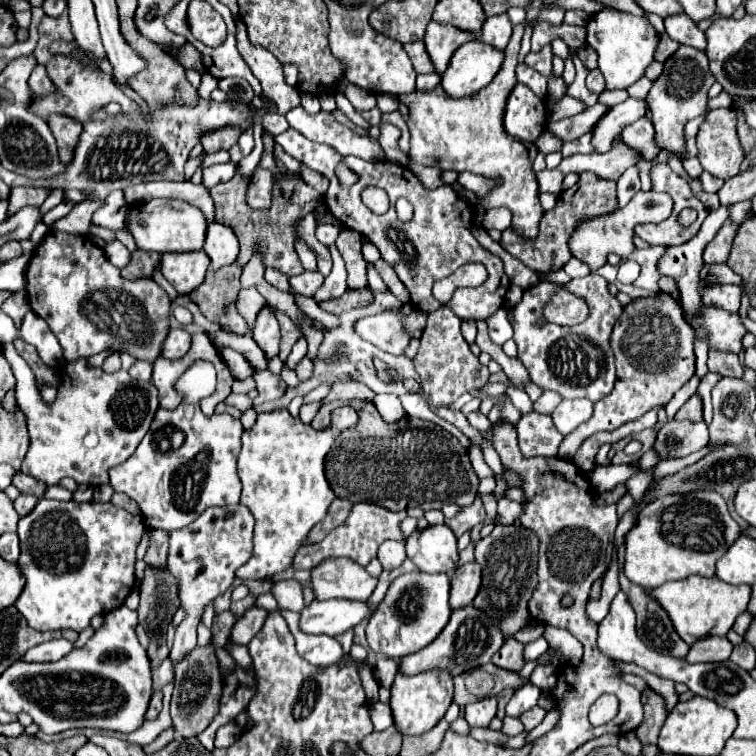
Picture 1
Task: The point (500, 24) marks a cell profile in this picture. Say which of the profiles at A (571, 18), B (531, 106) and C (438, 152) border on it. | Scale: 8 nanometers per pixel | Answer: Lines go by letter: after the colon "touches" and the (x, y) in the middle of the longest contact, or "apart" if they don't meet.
A: apart
B: apart
C: touches (509, 38)

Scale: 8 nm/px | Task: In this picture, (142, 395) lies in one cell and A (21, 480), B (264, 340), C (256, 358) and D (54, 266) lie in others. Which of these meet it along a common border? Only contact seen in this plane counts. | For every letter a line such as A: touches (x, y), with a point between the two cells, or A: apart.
A: touches (33, 477)
B: apart
C: apart
D: touches (75, 360)

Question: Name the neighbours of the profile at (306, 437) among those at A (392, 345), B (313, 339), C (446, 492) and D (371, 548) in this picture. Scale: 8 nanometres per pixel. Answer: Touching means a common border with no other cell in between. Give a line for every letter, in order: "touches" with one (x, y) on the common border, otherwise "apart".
A: apart
B: apart
C: touches (334, 443)
D: touches (296, 553)

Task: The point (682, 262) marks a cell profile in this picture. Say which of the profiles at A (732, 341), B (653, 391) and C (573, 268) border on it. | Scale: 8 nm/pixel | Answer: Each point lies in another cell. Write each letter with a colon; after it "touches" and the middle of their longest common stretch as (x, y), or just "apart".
A: touches (699, 316)
B: touches (682, 307)
C: apart

